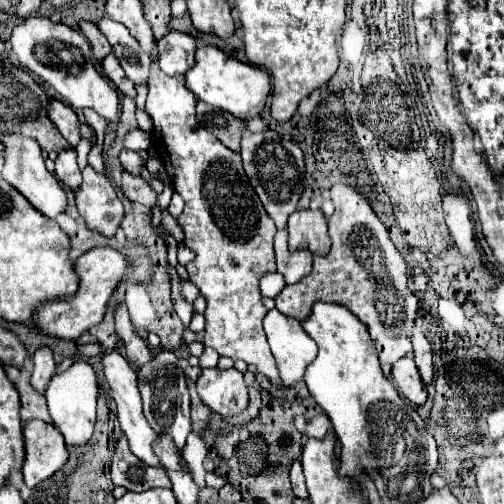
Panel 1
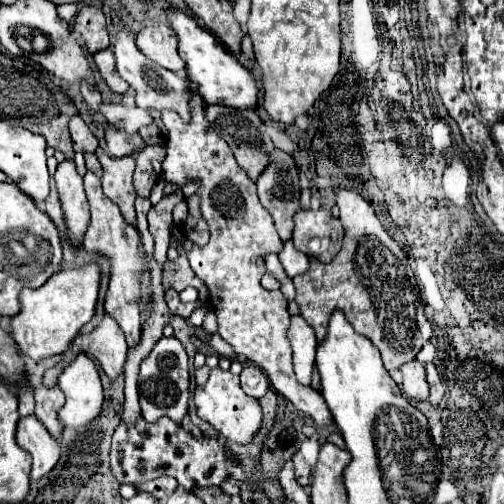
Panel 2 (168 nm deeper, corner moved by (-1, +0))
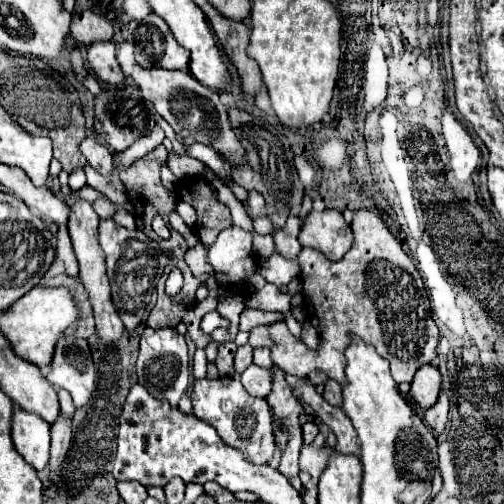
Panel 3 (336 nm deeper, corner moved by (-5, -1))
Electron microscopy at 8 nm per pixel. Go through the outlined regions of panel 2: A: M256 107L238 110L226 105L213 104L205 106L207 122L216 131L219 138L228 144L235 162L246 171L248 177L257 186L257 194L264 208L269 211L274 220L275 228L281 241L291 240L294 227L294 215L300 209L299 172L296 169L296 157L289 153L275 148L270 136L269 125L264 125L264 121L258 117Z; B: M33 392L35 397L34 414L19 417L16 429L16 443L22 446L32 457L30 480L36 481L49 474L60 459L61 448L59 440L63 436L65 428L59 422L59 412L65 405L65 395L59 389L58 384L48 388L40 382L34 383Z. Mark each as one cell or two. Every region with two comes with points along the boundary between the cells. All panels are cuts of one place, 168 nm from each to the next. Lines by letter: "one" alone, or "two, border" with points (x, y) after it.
A: two, border (275, 148), (269, 155), (269, 161), (259, 174), (256, 182)
B: two, border (33, 415), (45, 428), (58, 440)

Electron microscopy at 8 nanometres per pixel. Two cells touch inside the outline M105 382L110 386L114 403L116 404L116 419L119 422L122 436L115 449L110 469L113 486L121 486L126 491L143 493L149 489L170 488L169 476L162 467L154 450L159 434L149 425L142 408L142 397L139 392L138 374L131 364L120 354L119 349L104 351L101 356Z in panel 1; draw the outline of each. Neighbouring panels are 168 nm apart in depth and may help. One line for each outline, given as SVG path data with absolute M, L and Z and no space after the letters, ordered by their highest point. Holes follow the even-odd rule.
M119 349L104 351L101 356L101 364L104 369L105 378L107 378L105 383L110 386L110 391L112 391L114 403L116 404L116 419L122 430L122 436L127 438L131 453L136 455L146 465L150 465L150 467L164 469L154 450L160 436L149 425L143 413L142 397L138 386L138 374L133 370L133 367L126 358L120 354Z
M121 436L115 449L110 477L113 486L121 486L126 491L134 493L172 486L169 476L166 475L166 470L150 467L131 453L125 436Z

